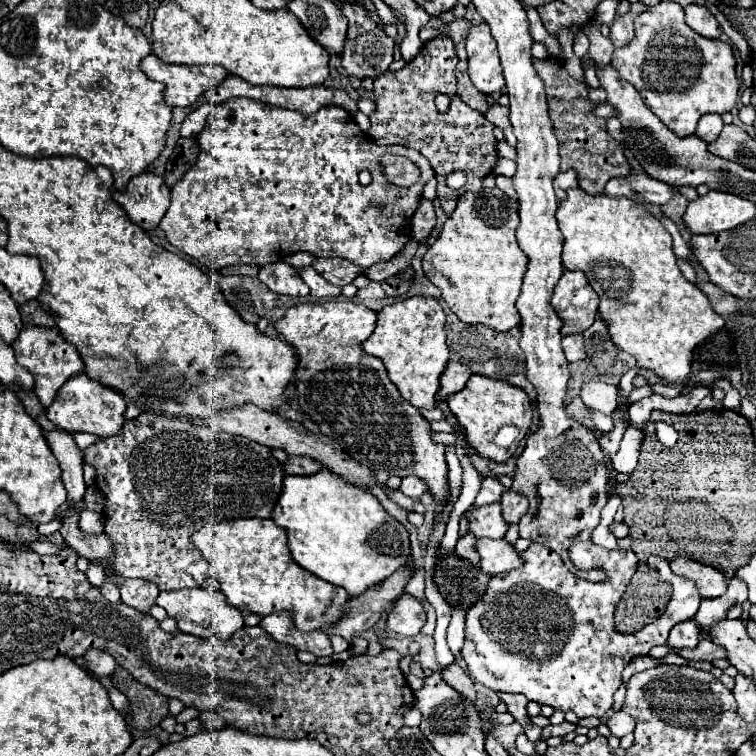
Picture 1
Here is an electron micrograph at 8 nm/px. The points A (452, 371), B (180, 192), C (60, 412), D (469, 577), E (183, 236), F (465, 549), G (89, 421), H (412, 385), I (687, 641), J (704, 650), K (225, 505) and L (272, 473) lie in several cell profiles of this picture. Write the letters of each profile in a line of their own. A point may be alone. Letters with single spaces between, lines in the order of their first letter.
A
B E
C G
D
F
H
I
J
K L

